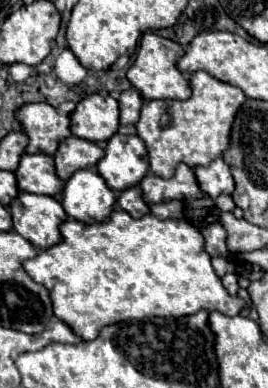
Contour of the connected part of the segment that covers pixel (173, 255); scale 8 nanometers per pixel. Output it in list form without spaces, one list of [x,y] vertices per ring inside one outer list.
[[[114,210],[110,220],[102,224],[84,224],[70,218],[60,226],[60,232],[64,240],[48,250],[40,250],[36,258],[24,262],[24,268],[34,282],[40,282],[50,290],[54,314],[82,340],[94,340],[104,326],[124,320],[142,320],[152,316],[180,318],[200,310],[218,310],[228,316],[236,316],[248,306],[244,298],[228,294],[210,264],[210,254],[204,250],[204,236],[186,220],[160,220],[154,214],[146,214],[136,220],[124,210]]]

